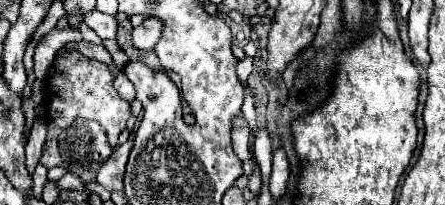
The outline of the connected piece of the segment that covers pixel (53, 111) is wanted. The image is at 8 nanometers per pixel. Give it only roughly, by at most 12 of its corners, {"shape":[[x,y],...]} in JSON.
{"shape":[[60,52],[46,78],[46,168],[64,166],[58,136],[76,118],[106,128],[110,146],[130,118],[112,70]]}

